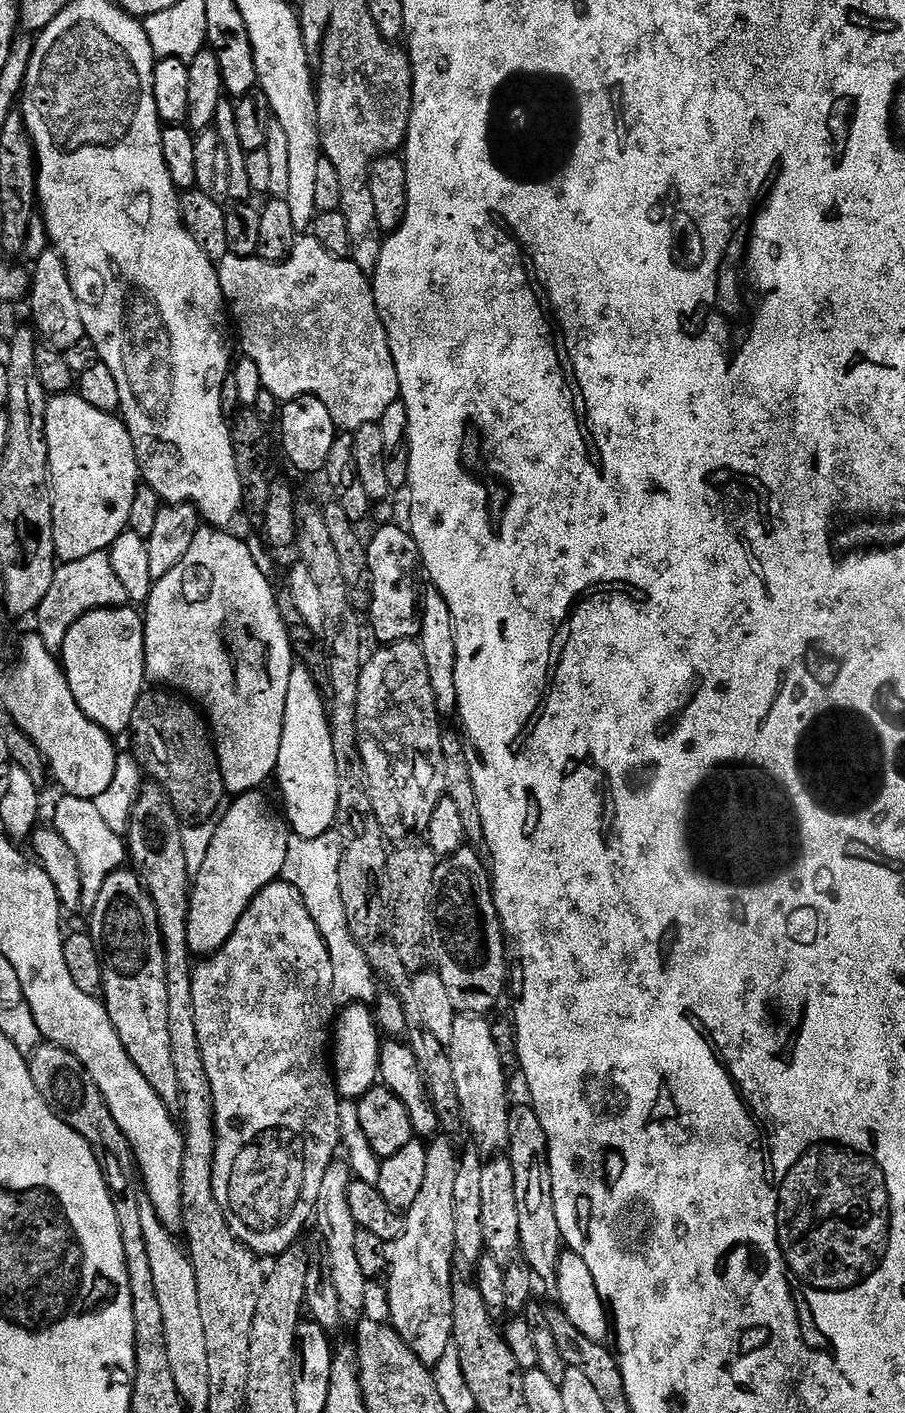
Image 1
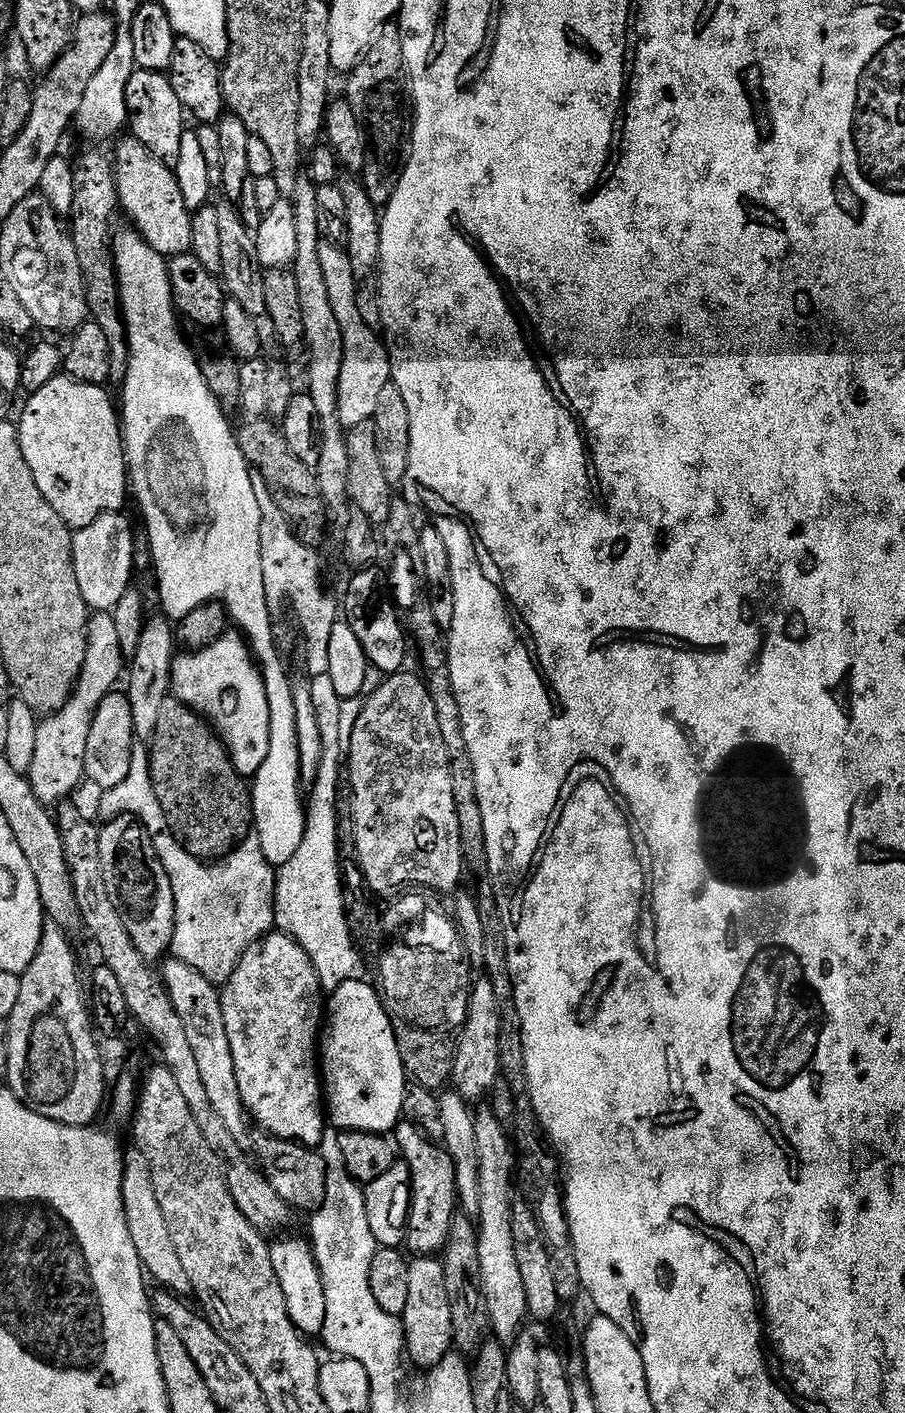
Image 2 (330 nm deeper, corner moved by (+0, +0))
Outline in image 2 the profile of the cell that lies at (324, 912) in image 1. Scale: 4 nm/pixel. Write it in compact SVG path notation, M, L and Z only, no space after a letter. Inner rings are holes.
M326 676L311 677L308 684L310 690L310 699L314 702L314 714L318 714L318 731L322 733L322 758L318 766L318 774L316 781L310 785L310 792L312 797L307 797L306 800L306 823L304 825L304 837L302 838L302 846L298 846L298 854L294 854L294 858L290 858L290 862L279 865L276 873L276 901L274 902L275 927L279 931L284 932L290 938L294 938L298 942L298 946L302 946L302 950L306 950L306 954L310 958L310 962L314 962L314 970L320 979L320 987L325 993L330 994L338 986L342 986L342 982L350 982L351 980L363 980L366 973L364 973L365 957L362 955L356 943L352 941L350 934L350 926L346 922L346 914L344 913L344 903L342 902L342 882L340 881L340 859L338 858L338 842L336 841L336 802L341 795L340 792L340 776L342 780L342 740L340 744L340 727L344 724L344 708L346 708L345 701L340 699L338 690L334 690L334 678Z

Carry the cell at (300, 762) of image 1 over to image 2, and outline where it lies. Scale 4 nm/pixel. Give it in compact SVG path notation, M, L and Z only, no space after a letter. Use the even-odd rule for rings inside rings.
M128 230L125 236L115 237L114 251L120 283L120 309L124 312L124 324L128 328L128 369L122 381L124 458L128 461L131 495L134 500L136 496L140 503L140 512L148 527L146 544L152 553L156 580L160 583L160 604L164 607L161 609L169 620L179 622L208 601L220 601L229 621L239 629L256 657L264 675L266 702L270 702L270 752L250 784L252 818L254 833L261 840L263 853L272 865L279 866L290 862L290 858L298 854L298 846L302 846L306 804L302 796L300 800L302 781L298 758L298 718L294 718L294 680L288 677L288 668L280 661L280 652L276 649L276 632L272 629L274 609L266 598L266 582L262 582L262 510L258 510L258 498L250 482L253 469L249 468L238 446L233 425L228 425L229 417L210 394L206 378L202 378L191 343L180 333L168 273L169 261L132 230Z

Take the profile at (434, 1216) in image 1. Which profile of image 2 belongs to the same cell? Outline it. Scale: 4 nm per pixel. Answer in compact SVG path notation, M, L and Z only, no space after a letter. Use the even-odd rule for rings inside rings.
M435 1255L416 1256L409 1263L410 1279L408 1280L406 1310L403 1314L404 1323L404 1347L409 1361L412 1360L420 1367L420 1370L433 1368L442 1358L453 1351L453 1323L451 1322L450 1297L446 1292L445 1275L443 1274L442 1259Z

